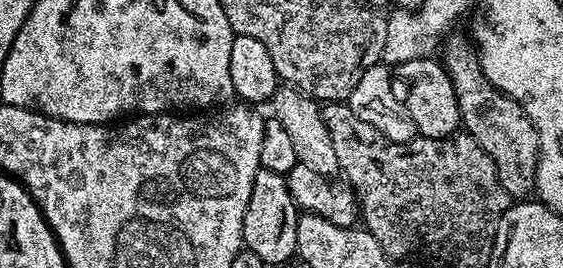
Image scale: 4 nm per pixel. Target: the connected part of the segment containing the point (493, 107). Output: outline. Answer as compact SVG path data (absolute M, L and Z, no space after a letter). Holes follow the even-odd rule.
M466 35L446 37L441 63L451 76L459 103L459 119L466 135L473 137L493 158L501 186L513 198L527 198L534 193L539 169L539 131L525 110L500 88L494 88L481 70L479 53ZM447 44L447 45L446 45ZM528 195L528 196L527 196Z

